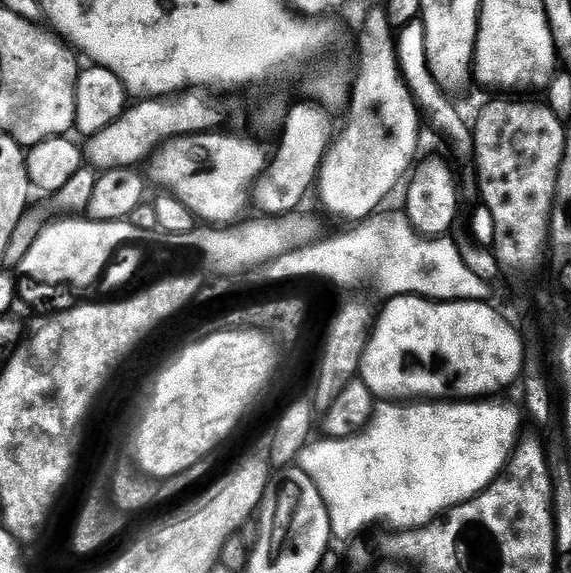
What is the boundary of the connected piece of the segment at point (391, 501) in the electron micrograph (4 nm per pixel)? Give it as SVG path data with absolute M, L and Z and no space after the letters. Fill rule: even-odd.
M463 399L458 403L451 403L455 405L443 405L447 403L383 403L378 406L377 412L374 417L371 419L370 425L367 426L366 429L363 430L362 433L359 434L358 437L346 437L345 439L341 439L340 441L332 441L330 439L322 439L323 441L319 441L316 445L312 445L312 443L307 443L302 446L298 450L297 453L297 465L298 468L302 471L303 474L307 477L311 477L313 479L313 483L317 487L317 491L321 491L321 499L323 500L323 505L327 508L327 514L329 515L329 519L331 520L331 537L337 539L340 537L341 540L345 541L344 543L350 542L352 538L356 536L358 533L362 533L368 527L374 526L376 523L386 523L388 526L392 526L396 529L411 529L416 525L429 525L432 521L442 518L444 514L446 514L448 509L452 509L455 505L460 505L461 503L465 503L469 499L473 499L478 493L483 492L487 486L492 485L495 482L496 477L500 476L503 472L503 468L507 466L507 461L511 457L511 452L516 447L518 437L520 436L521 430L519 430L519 413L514 409L511 405L498 405L498 400L495 399Z

